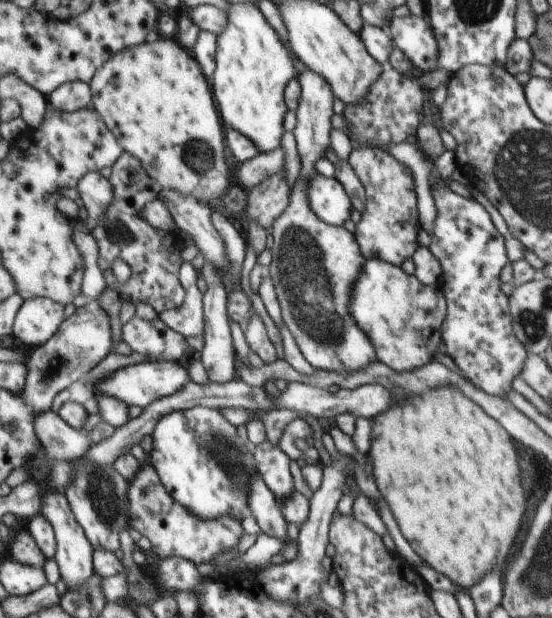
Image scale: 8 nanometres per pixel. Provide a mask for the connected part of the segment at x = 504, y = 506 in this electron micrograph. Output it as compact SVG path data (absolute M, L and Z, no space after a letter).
M445 387L437 389L433 393L421 393L421 395L411 395L407 397L407 403L397 405L389 409L387 413L379 415L373 425L373 435L371 435L371 451L366 455L373 465L373 478L381 496L387 502L396 523L399 525L401 534L409 542L409 545L423 562L435 569L438 573L445 575L451 582L458 584L465 590L473 587L487 571L502 568L505 561L508 561L509 551L515 543L515 537L521 527L521 519L525 513L525 497L523 497L523 487L521 487L521 469L519 469L519 457L513 447L513 441L509 433L501 425L493 420L481 407L478 407L469 397L466 397L459 387Z

